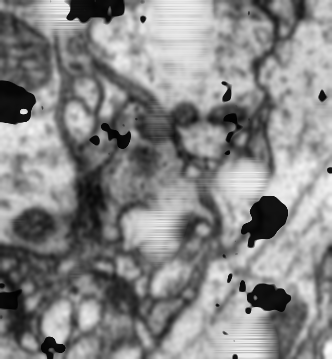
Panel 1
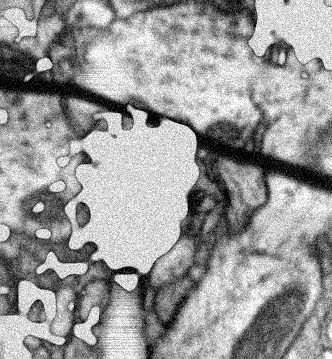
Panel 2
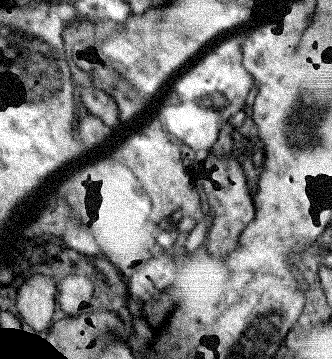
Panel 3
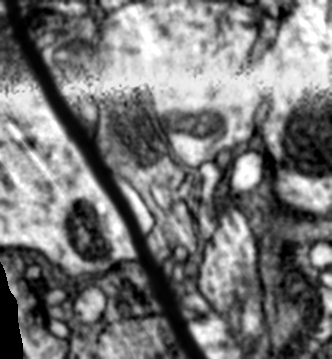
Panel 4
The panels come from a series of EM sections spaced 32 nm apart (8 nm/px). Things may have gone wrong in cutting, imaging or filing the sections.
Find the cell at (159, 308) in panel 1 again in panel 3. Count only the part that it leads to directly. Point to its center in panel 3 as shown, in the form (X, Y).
(157, 314)

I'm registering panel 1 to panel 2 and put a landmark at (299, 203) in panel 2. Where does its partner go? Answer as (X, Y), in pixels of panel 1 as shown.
(292, 227)

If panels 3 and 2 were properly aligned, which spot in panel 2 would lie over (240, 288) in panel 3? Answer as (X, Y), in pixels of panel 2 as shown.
(253, 273)

